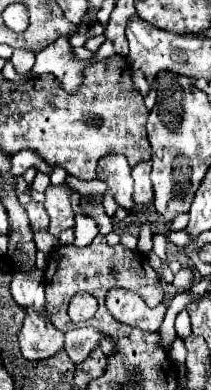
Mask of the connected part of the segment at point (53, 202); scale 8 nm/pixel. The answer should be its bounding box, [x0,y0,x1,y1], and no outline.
[44,186,74,234]

